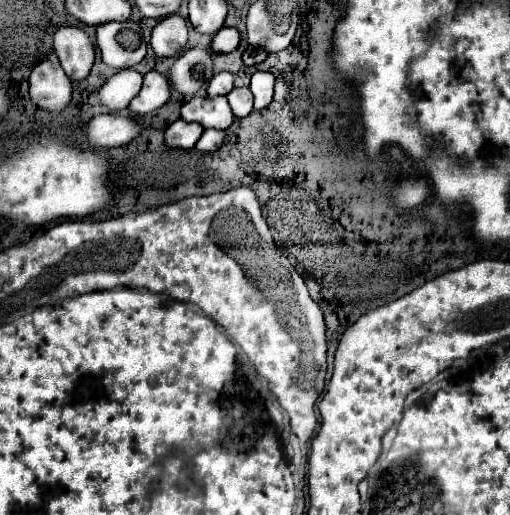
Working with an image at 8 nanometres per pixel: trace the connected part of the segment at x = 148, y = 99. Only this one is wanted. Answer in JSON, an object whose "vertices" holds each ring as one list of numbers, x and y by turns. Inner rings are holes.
{"vertices":[[152,70,144,76,142,90,132,98,130,110,132,114,148,114,162,104,166,104,170,98,170,82,164,74]]}

